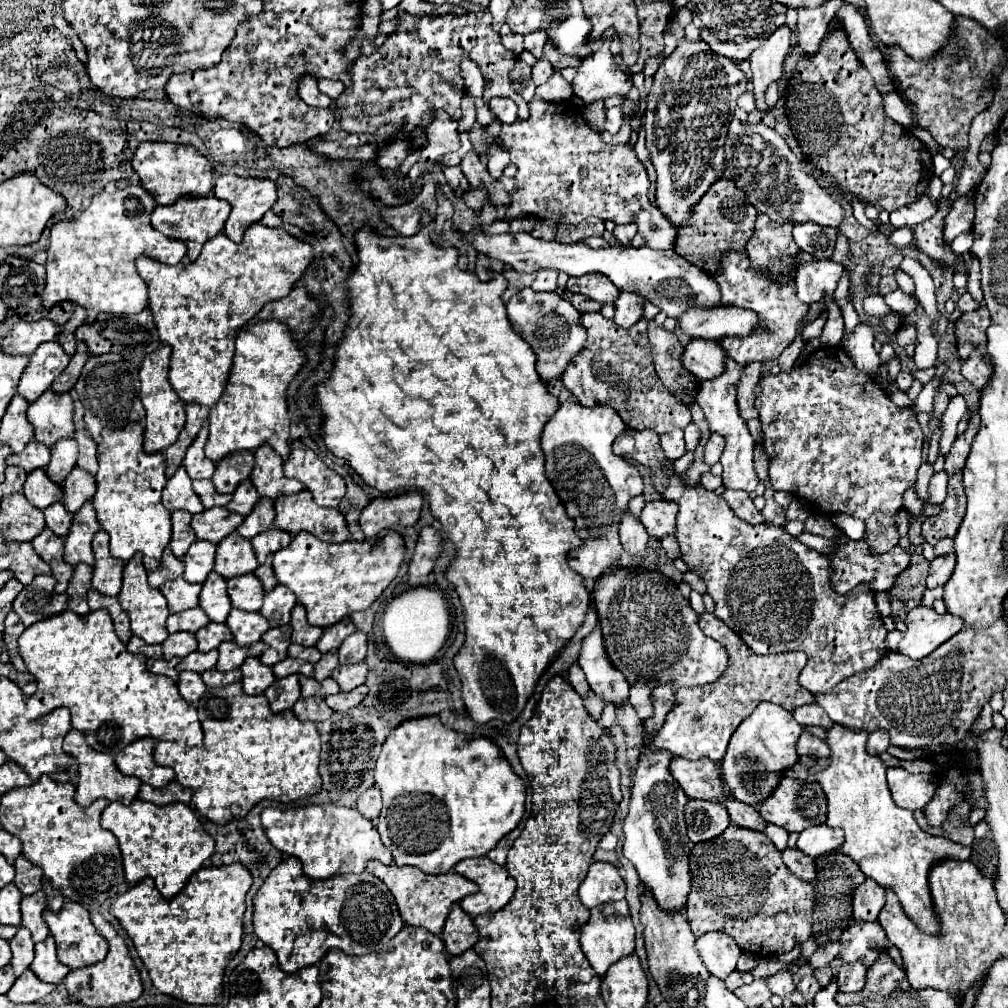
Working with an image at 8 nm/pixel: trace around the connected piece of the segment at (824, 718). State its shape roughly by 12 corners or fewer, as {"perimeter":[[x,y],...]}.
{"perimeter":[[809,704],[793,710],[801,726],[831,728],[833,720],[819,708]]}

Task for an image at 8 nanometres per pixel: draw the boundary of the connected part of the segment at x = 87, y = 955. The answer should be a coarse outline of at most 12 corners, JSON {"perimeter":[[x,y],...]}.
{"perimeter":[[77,902],[45,910],[57,958],[71,970],[97,964],[109,944]]}

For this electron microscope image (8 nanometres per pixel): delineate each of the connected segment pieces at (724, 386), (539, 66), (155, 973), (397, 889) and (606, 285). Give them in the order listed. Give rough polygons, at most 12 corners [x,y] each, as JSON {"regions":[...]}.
{"regions":[[[745,366],[701,382],[697,404],[725,436],[723,486],[753,492],[755,442],[737,408]],[[549,60],[533,66],[533,82],[539,86],[553,76]],[[251,872],[145,878],[111,914],[157,990],[219,1004]],[[367,862],[401,918],[441,934],[449,910],[479,886],[459,874]],[[603,274],[569,278],[567,290],[601,304],[615,302],[619,290]]]}

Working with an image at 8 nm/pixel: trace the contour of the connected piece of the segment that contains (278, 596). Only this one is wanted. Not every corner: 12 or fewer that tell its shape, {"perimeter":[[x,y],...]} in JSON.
{"perimeter":[[279,584],[265,594],[261,614],[285,626],[297,596]]}

